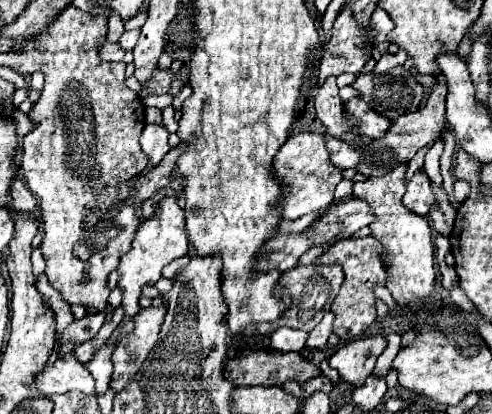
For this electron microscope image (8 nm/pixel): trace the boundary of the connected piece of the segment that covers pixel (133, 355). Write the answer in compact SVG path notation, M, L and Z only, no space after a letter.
M164 306L142 308L134 316L134 330L130 334L126 334L126 338L122 338L122 342L118 342L118 346L112 354L112 364L114 364L112 388L114 388L114 392L120 392L132 380L132 376L138 372L138 368L142 366L142 362L146 360L150 350L156 346L164 316L166 316Z

